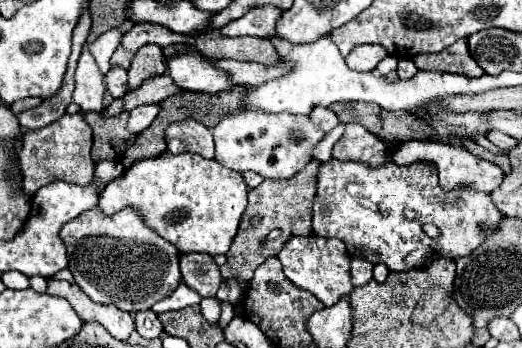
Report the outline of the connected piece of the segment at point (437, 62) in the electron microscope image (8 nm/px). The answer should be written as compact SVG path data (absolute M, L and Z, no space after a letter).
M467 39L455 41L455 45L443 49L443 53L423 53L419 57L413 57L413 61L417 69L451 71L451 73L461 73L467 77L483 75L483 69L479 69L477 61L469 53Z

